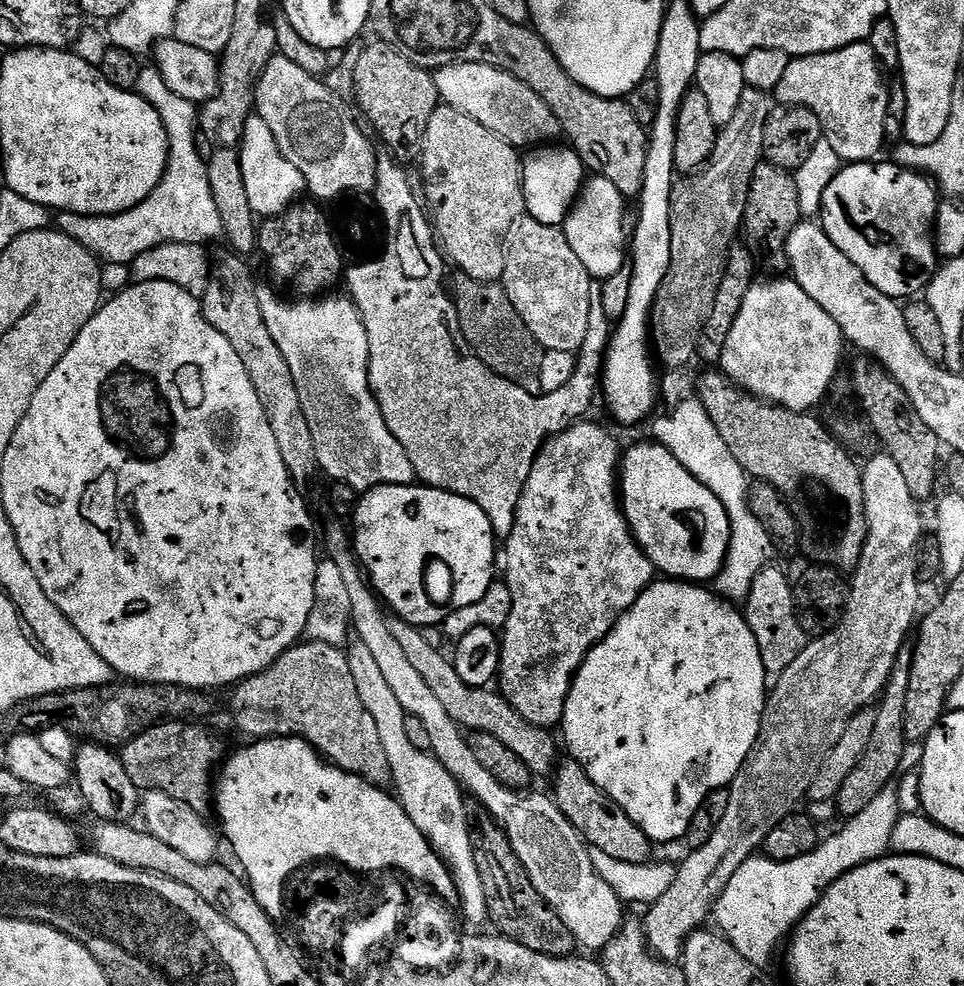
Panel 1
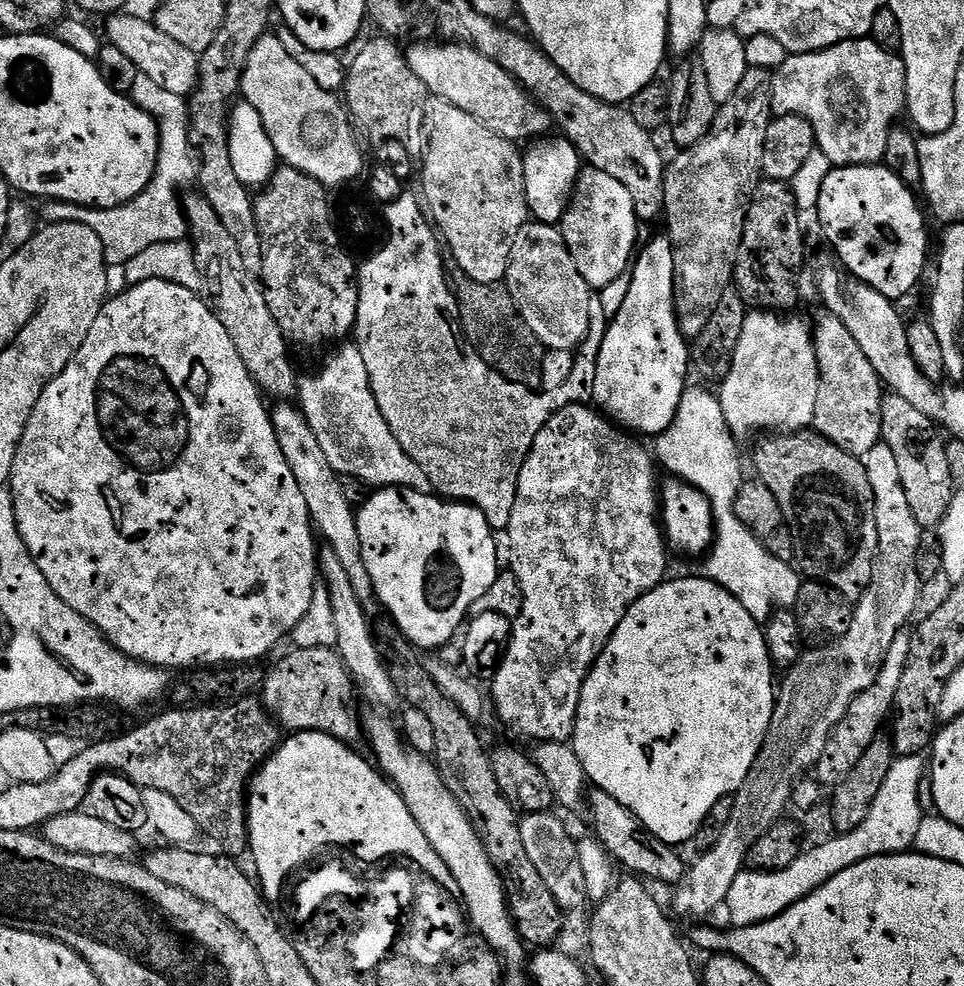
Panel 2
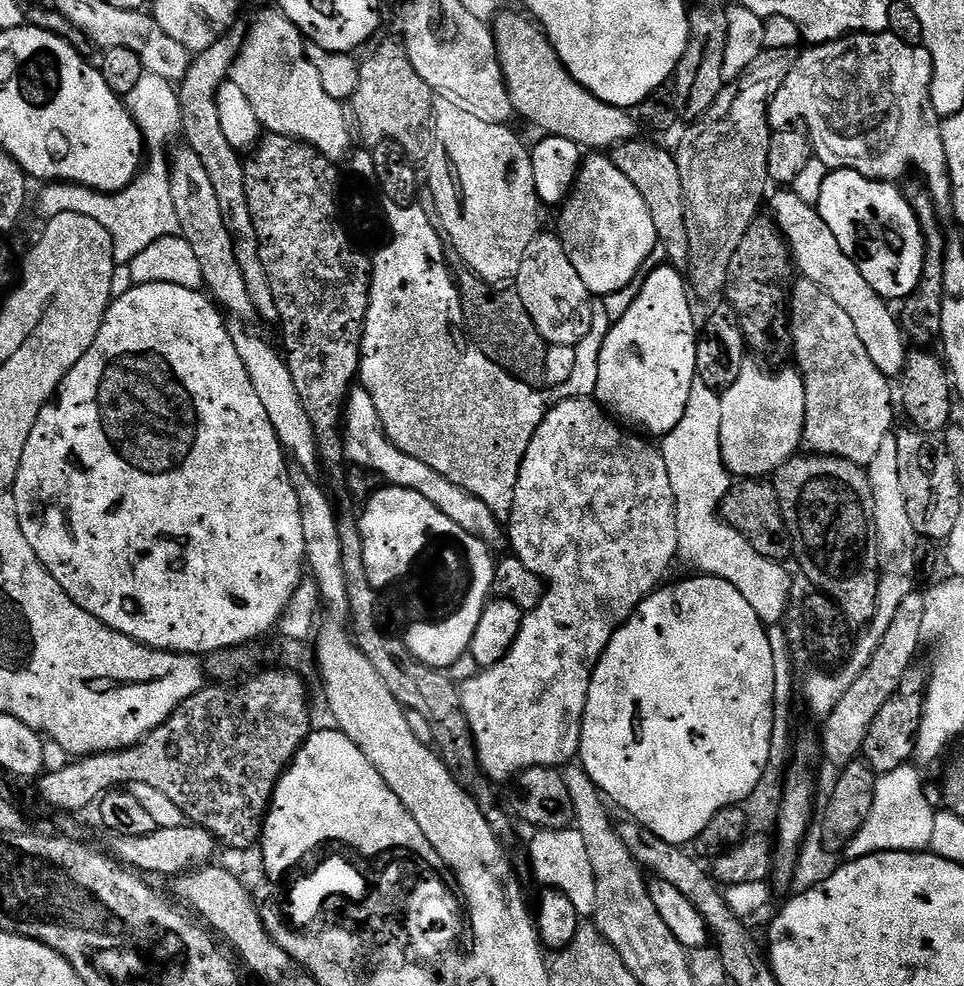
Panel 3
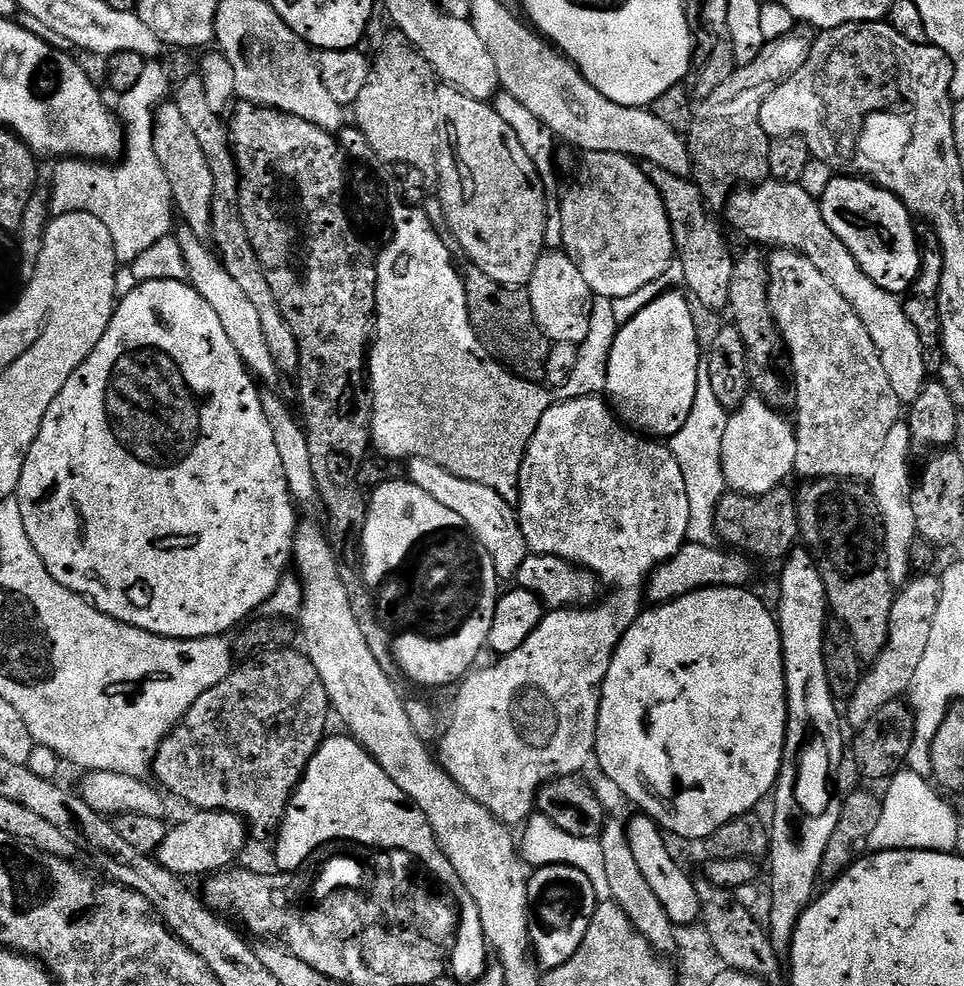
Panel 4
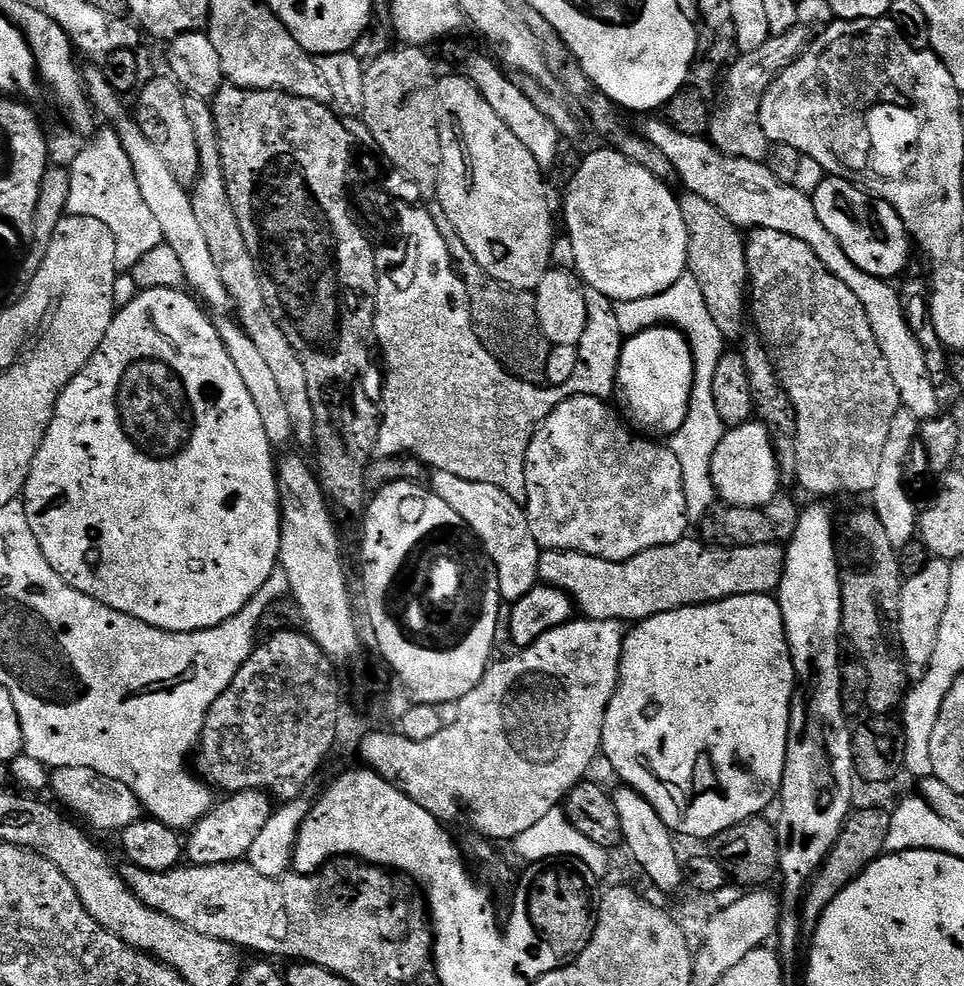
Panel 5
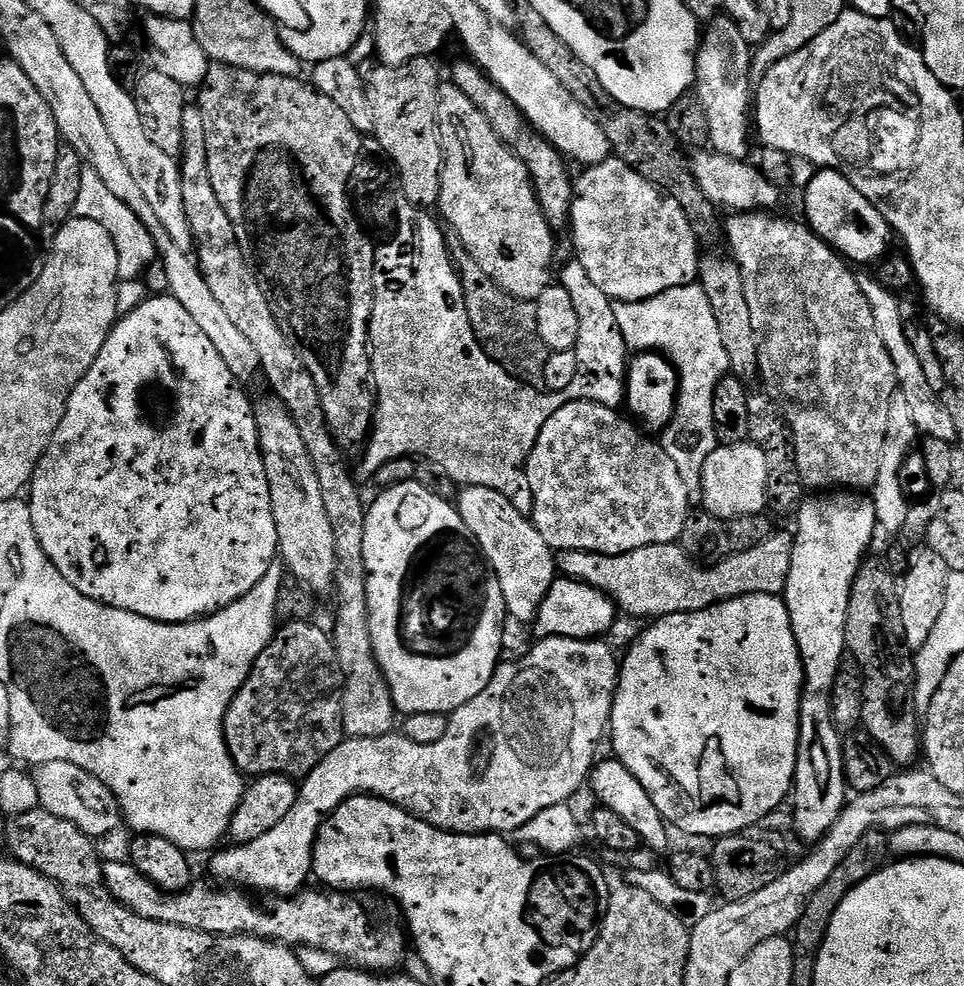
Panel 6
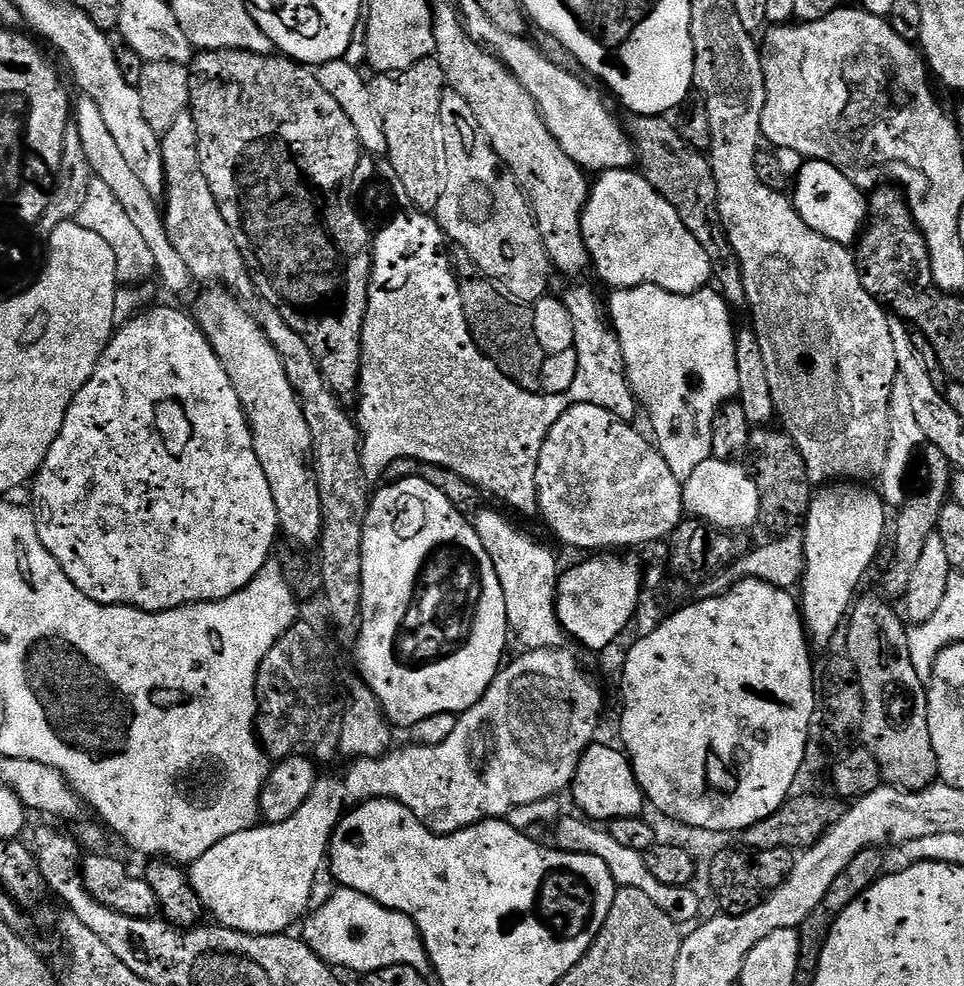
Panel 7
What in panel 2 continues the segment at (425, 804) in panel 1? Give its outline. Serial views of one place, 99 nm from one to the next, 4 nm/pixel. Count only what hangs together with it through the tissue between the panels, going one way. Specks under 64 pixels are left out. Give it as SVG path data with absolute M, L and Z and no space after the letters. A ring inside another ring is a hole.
M327 546L321 547L318 552L318 572L323 584L330 590L330 606L334 610L334 623L338 629L338 642L336 651L339 652L346 670L352 675L355 687L372 704L377 704L377 709L388 710L398 704L396 683L392 681L389 665L384 665L384 656L376 645L376 638L372 634L372 626L368 622L366 606L358 602L354 594L354 586L350 586L350 578L342 567L342 561L334 555L334 550Z

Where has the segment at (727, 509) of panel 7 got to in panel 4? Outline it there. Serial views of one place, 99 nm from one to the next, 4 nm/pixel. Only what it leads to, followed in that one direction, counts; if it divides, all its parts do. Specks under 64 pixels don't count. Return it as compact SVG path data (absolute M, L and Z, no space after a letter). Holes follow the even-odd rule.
M752 394L729 415L726 430L722 434L722 450L720 461L724 471L724 483L733 492L740 492L743 496L761 496L770 490L781 487L788 475L793 475L795 466L796 430L790 423L789 417L771 408L759 396Z

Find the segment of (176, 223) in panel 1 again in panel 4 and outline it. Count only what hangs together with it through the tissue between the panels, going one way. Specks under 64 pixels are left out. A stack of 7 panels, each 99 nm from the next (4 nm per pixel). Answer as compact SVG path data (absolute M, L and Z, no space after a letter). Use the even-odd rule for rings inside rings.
M160 62L145 63L142 75L138 77L138 83L131 90L119 93L120 112L118 108L118 119L124 129L124 154L119 162L93 162L91 160L81 160L79 158L64 158L59 161L60 164L52 172L52 188L50 187L50 212L52 216L61 216L67 212L85 212L86 214L94 214L94 218L98 218L98 222L102 222L102 226L106 226L106 230L110 230L110 238L114 238L114 254L116 255L117 265L130 266L134 262L134 258L138 258L138 254L145 252L150 246L154 246L154 242L158 242L158 238L166 238L173 235L172 216L174 220L174 205L172 202L172 191L170 190L170 182L166 182L166 170L162 170L162 162L158 162L158 154L154 154L154 114L159 105L165 103L170 96L170 84L168 88L168 72L162 65L156 64Z

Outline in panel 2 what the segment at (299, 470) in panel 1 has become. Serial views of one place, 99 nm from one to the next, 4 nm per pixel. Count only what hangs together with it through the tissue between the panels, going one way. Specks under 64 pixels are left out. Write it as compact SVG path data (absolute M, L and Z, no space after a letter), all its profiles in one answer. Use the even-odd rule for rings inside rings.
M196 190L189 191L182 203L194 262L198 262L198 274L202 274L202 298L208 303L208 309L222 326L226 326L226 334L230 334L238 358L242 358L261 393L268 398L277 396L275 399L280 402L291 401L298 392L298 375L288 357L290 342L282 334L278 322L274 322L274 314L270 314L261 281L246 270L246 262L242 262L242 253L238 251L230 230L222 226L222 218L218 218L214 206L210 206L204 195Z

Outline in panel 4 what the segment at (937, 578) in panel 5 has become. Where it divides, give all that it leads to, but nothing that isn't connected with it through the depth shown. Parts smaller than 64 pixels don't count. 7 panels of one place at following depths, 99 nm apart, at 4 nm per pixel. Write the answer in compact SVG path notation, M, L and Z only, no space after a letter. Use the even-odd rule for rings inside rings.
M920 574L909 579L895 593L890 610L890 630L884 649L874 661L876 668L867 669L866 675L860 679L852 696L846 701L846 720L859 730L882 706L892 700L901 699L914 682L914 674L918 670L918 662L922 662L922 654L926 654L926 641L930 638L930 626L934 622L934 610L938 610L940 597L940 581L935 575Z

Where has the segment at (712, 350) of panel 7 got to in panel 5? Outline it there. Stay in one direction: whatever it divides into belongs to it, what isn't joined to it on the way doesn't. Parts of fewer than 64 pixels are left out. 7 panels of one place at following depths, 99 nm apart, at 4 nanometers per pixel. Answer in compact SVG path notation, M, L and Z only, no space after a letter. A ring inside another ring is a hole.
M691 274L678 278L674 286L650 298L622 300L615 307L619 329L624 338L647 328L671 326L677 328L688 339L694 358L692 397L688 403L686 422L682 422L682 430L671 436L670 447L674 458L678 458L678 466L682 466L682 486L686 490L688 519L699 522L718 500L716 487L712 481L712 459L714 450L718 450L718 442L722 442L726 429L722 418L718 418L718 410L714 407L714 369L718 367L718 358L722 358L722 354L726 351L724 335L722 330L718 330L714 318L710 318L710 310L706 310L706 298L702 298L698 278L694 278Z

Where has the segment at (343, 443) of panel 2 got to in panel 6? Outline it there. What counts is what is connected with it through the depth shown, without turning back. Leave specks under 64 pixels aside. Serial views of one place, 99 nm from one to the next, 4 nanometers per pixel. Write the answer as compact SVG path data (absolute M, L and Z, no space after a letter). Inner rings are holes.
M467 486L459 489L458 511L464 523L467 535L472 535L480 543L483 559L488 561L488 566L494 570L498 578L498 586L502 586L504 610L509 617L512 616L520 624L531 625L540 613L542 602L550 590L550 586L558 579L556 566L557 553L548 545L546 538L538 534L532 525L531 519L524 516L498 490L490 490L486 486Z

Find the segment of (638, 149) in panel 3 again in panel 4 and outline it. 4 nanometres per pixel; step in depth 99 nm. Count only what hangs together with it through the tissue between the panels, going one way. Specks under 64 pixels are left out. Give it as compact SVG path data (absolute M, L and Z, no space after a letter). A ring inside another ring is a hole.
M652 168L650 179L668 215L672 231L672 246L678 253L680 272L684 275L685 286L683 287L689 293L692 291L696 295L697 305L700 303L702 307L709 308L712 312L718 311L719 308L720 311L727 309L734 252L728 249L728 244L724 241L719 226L712 221L712 216L708 213L709 205L700 195L700 189L691 179L675 176L661 168Z

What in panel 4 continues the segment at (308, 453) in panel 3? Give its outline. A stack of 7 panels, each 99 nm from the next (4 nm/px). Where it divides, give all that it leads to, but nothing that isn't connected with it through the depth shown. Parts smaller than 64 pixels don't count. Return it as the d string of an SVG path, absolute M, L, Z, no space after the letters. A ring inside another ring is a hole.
M185 227L179 229L178 239L182 246L182 258L186 258L187 283L191 284L194 290L198 290L198 294L202 294L202 298L206 298L206 302L214 309L214 314L218 314L218 319L221 320L226 335L234 345L234 350L238 350L242 362L248 367L253 377L260 382L265 380L268 383L265 385L272 386L272 383L278 379L278 373L274 358L270 355L270 349L266 347L266 338L258 319L258 310L250 303L250 298L246 298L242 286L238 286L238 282L234 282L234 278L226 274L219 257L205 241L200 240Z

